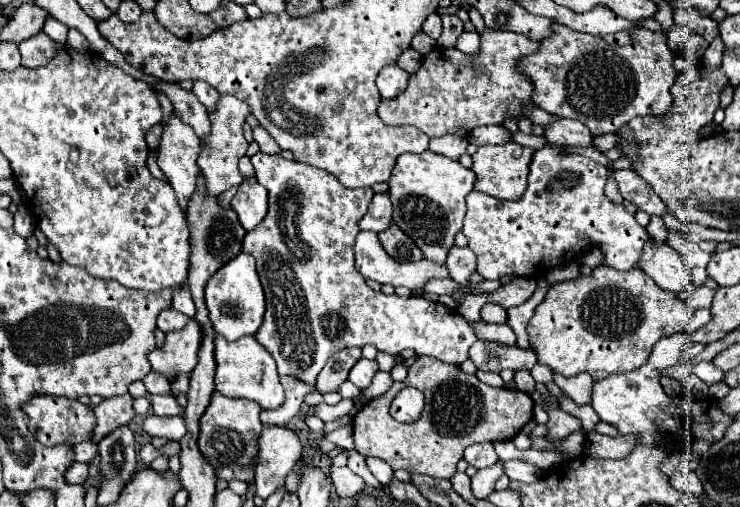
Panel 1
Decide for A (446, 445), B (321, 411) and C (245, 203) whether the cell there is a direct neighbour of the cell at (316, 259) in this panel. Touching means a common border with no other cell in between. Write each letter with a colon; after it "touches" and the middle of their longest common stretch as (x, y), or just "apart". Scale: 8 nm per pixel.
A: touches (438, 359)
B: apart
C: touches (267, 208)

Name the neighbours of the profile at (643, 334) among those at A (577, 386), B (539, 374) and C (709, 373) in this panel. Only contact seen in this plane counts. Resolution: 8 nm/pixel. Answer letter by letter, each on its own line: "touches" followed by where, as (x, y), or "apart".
A: touches (576, 374)
B: touches (546, 366)
C: apart

